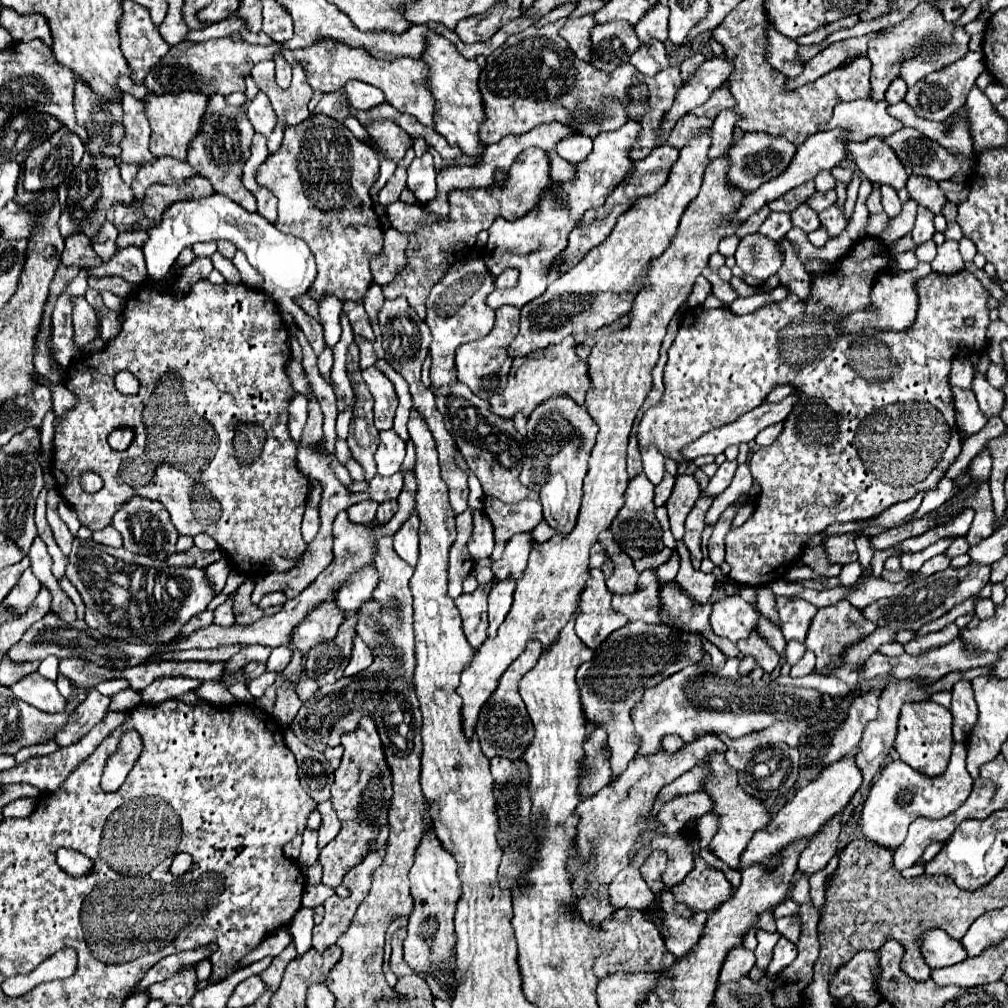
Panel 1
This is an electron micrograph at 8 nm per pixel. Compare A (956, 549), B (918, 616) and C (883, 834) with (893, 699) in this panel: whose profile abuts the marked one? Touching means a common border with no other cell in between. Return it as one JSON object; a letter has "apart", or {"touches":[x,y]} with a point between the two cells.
{"A":"apart","B":"apart","C":{"touches":[876,774]}}

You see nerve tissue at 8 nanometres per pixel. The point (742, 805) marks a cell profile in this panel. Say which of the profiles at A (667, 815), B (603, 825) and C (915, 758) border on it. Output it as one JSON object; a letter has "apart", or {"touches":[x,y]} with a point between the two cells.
{"A":{"touches":[710,798]},"B":{"touches":[712,754]},"C":"apart"}

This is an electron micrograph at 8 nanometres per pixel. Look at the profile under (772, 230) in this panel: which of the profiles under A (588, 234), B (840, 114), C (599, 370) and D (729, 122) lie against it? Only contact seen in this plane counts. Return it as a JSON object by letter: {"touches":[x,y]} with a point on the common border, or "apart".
{"A":"apart","B":"apart","C":"apart","D":"apart"}

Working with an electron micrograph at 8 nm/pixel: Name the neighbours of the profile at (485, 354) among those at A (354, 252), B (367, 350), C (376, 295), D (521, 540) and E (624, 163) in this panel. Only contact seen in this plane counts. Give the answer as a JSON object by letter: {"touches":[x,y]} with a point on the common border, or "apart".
{"A":"apart","B":"apart","C":"apart","D":"apart","E":{"touches":[508,305]}}

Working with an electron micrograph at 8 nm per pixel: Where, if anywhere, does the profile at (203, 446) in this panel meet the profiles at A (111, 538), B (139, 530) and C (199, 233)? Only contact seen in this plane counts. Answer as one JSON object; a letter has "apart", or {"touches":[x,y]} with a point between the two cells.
{"A":{"touches":[102,528]},"B":{"touches":[153,500]},"C":{"touches":[268,295]}}

